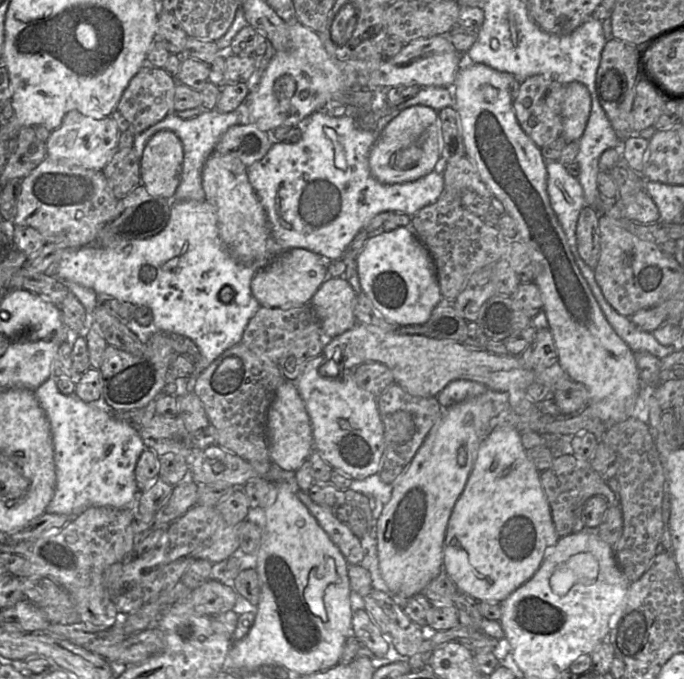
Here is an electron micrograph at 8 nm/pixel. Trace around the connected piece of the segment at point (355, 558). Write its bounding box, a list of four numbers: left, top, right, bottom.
[296,488,364,565]

